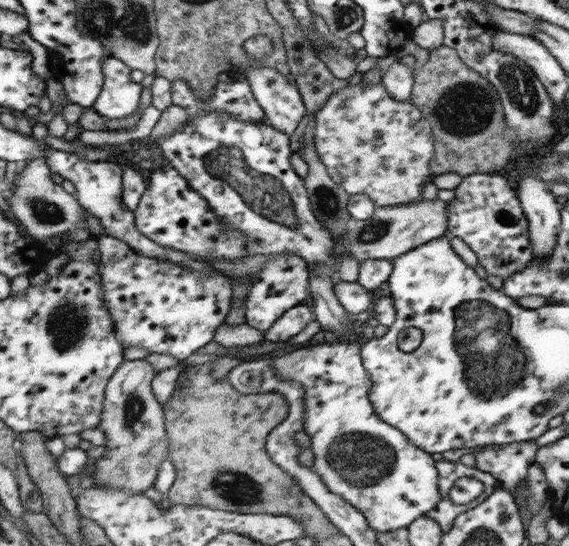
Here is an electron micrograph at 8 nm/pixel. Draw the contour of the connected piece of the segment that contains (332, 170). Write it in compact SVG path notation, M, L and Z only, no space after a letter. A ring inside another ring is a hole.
M384 83L354 84L336 91L313 119L313 148L328 175L349 195L366 194L378 206L410 204L420 200L422 186L432 183L430 160L434 158L434 138L430 122L412 101L394 99Z

